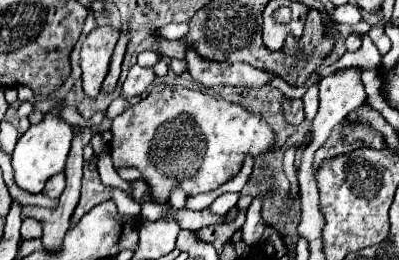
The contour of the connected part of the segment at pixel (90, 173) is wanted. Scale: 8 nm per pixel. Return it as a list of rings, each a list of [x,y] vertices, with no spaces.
[[[97,155],[91,157],[91,161],[85,161],[83,167],[83,189],[81,189],[81,199],[79,205],[73,211],[71,217],[71,225],[79,223],[79,219],[85,215],[87,209],[93,209],[95,205],[109,201],[111,199],[111,189],[103,187],[103,183],[99,181],[99,173],[97,173]]]

